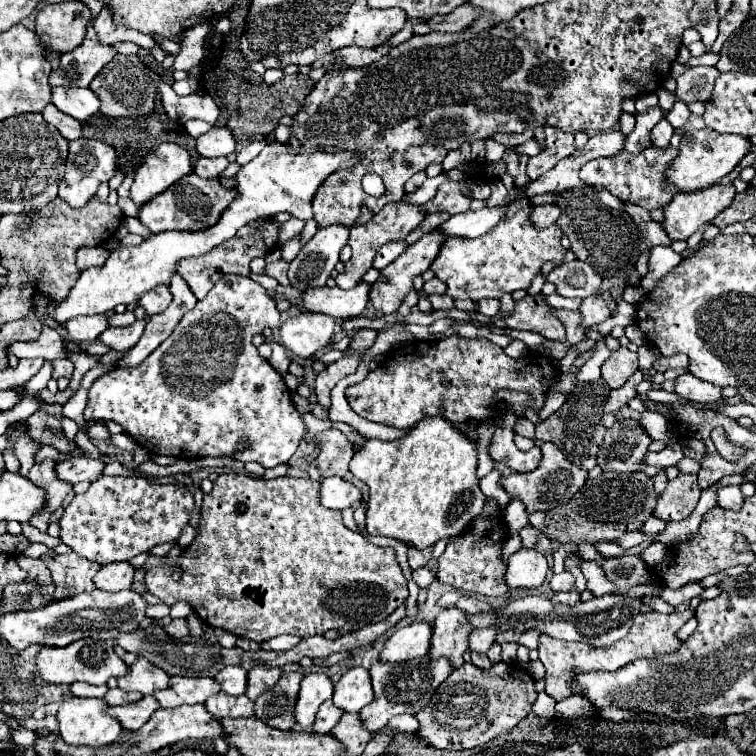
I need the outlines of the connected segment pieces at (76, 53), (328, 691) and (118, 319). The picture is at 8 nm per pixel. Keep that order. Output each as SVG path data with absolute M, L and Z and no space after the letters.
M93 26L87 28L87 36L81 46L69 54L61 54L61 68L51 72L51 86L89 86L101 69L115 56L111 46L99 44Z
M309 672L299 690L299 700L295 706L295 716L297 722L303 728L311 728L315 722L319 706L333 696L333 682L325 672Z
M125 312L125 314L113 314L109 318L109 326L131 326L135 322L133 312Z

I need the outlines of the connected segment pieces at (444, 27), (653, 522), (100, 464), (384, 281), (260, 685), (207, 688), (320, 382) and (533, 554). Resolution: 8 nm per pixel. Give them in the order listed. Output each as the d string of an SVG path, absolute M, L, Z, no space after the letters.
M463 4L459 8L455 8L449 14L443 16L433 16L427 24L431 26L431 30L435 32L459 32L463 28L469 28L473 20L477 20L479 16L479 8L475 10L471 4Z
M651 516L649 520L645 520L643 524L643 532L649 532L649 534L657 534L657 532L663 532L667 528L667 524L663 524L663 520L659 520L657 516Z
M71 458L71 460L63 460L57 464L57 476L65 482L71 482L71 484L77 484L81 480L87 480L87 482L95 482L103 476L103 470L105 470L105 462L99 458Z
M439 228L431 230L427 236L423 236L421 240L417 240L415 244L407 246L407 250L397 258L393 260L387 268L381 270L381 276L379 280L373 284L373 290L371 290L371 304L375 306L377 312L383 312L383 314L393 314L399 304L403 302L405 294L411 292L413 288L413 278L423 274L429 266L431 266L431 260L435 260L435 256L439 254L439 248L443 246L443 236L439 236Z
M255 666L253 670L249 670L249 682L247 682L247 696L251 700L255 700L261 692L265 692L267 688L273 688L277 684L277 680L281 678L281 668L279 666Z
M173 676L171 686L167 690L159 690L153 696L159 700L163 708L177 708L183 704L199 704L205 702L207 696L219 692L219 682L215 678L185 678Z
M345 356L345 358L341 358L341 360L329 364L323 372L319 372L319 374L315 376L317 402L319 402L325 410L329 410L329 406L331 406L331 390L333 390L333 386L335 386L341 378L353 374L353 372L357 370L359 362L361 362L359 356Z
M521 548L509 558L505 582L509 588L537 588L543 584L547 568L547 558L541 552L533 548Z

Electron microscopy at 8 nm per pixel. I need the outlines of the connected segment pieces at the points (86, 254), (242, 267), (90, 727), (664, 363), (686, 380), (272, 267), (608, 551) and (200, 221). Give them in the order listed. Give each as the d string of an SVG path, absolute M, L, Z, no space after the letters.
M103 246L79 248L79 250L77 250L77 268L79 268L79 270L87 270L87 268L91 268L91 266L101 266L101 264L107 260L109 254L111 254L111 252L109 252L107 248L103 248Z
M273 218L253 220L251 224L245 224L241 232L237 232L231 240L225 240L219 244L219 248L213 248L211 252L197 256L197 258L183 258L177 264L177 274L189 284L191 292L197 296L197 300L203 300L207 292L225 276L225 274L249 274L251 260L253 258L265 258L273 248L277 248L279 242L279 230L281 224L277 224Z
M79 696L67 698L57 712L61 738L73 746L93 746L93 748L115 742L123 728L121 722L109 714L109 708L111 706L103 698L79 698Z
M677 354L677 356L671 356L671 358L665 358L661 356L661 370L665 372L667 368L687 368L689 364L689 356L683 356L683 354Z
M685 372L685 374L677 376L675 392L679 392L681 396L685 396L689 400L695 400L695 402L713 402L713 404L725 402L721 386L711 386L709 382L699 380L691 372Z
M277 260L277 262L271 262L267 264L265 272L269 276L273 276L275 280L279 280L279 284L289 284L289 278L287 278L287 268L289 268L289 262L287 260Z
M602 542L595 547L605 557L621 557L625 552L624 548L614 543Z
M187 174L179 182L175 182L171 188L167 188L163 194L149 200L139 210L139 220L153 234L159 234L163 230L209 228L211 224L215 224L215 220L219 220L219 216L223 214L223 208L227 208L227 204L231 204L233 198L235 198L235 190L233 188L223 188L219 178L203 180L195 174Z

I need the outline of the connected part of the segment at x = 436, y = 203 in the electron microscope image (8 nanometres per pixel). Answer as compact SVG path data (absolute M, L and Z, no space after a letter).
M447 178L441 188L437 190L435 198L431 198L429 202L425 202L421 206L421 210L425 214L429 212L447 212L447 214L461 214L467 212L471 208L471 198L467 194L463 194L459 180L451 180Z

